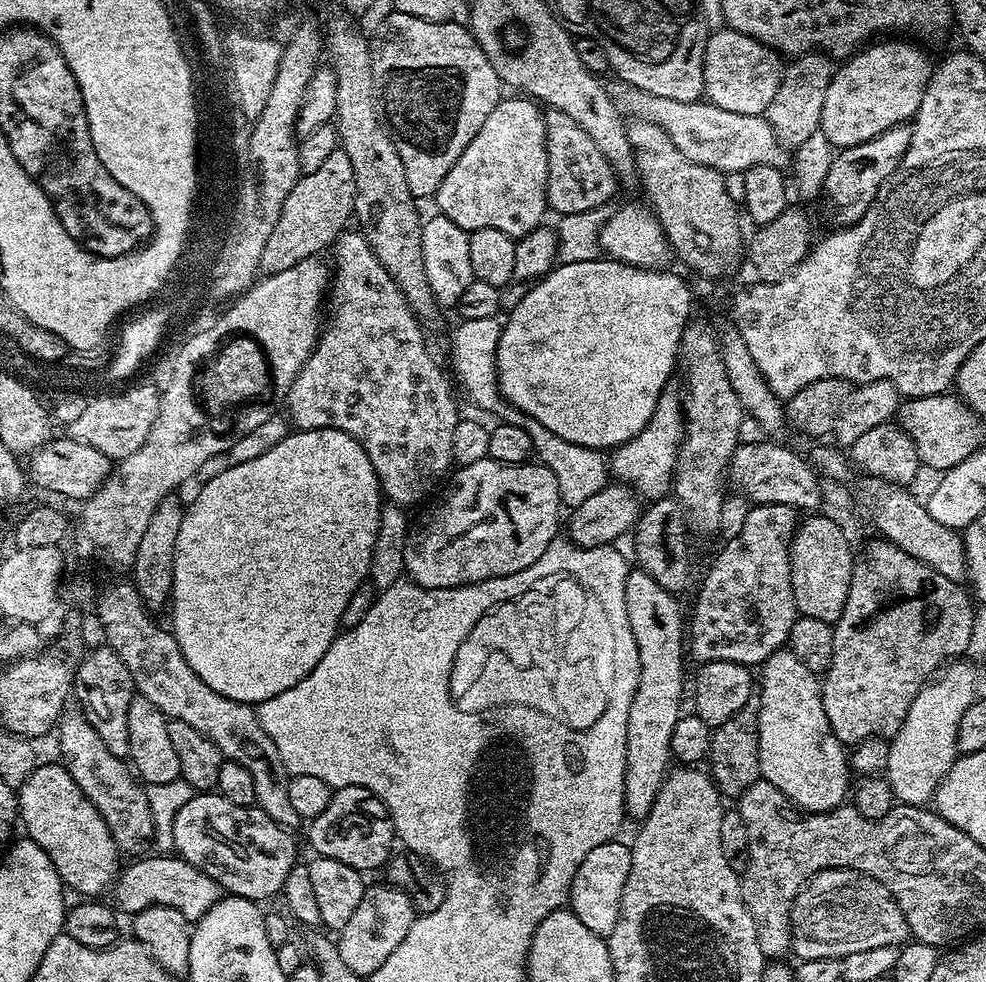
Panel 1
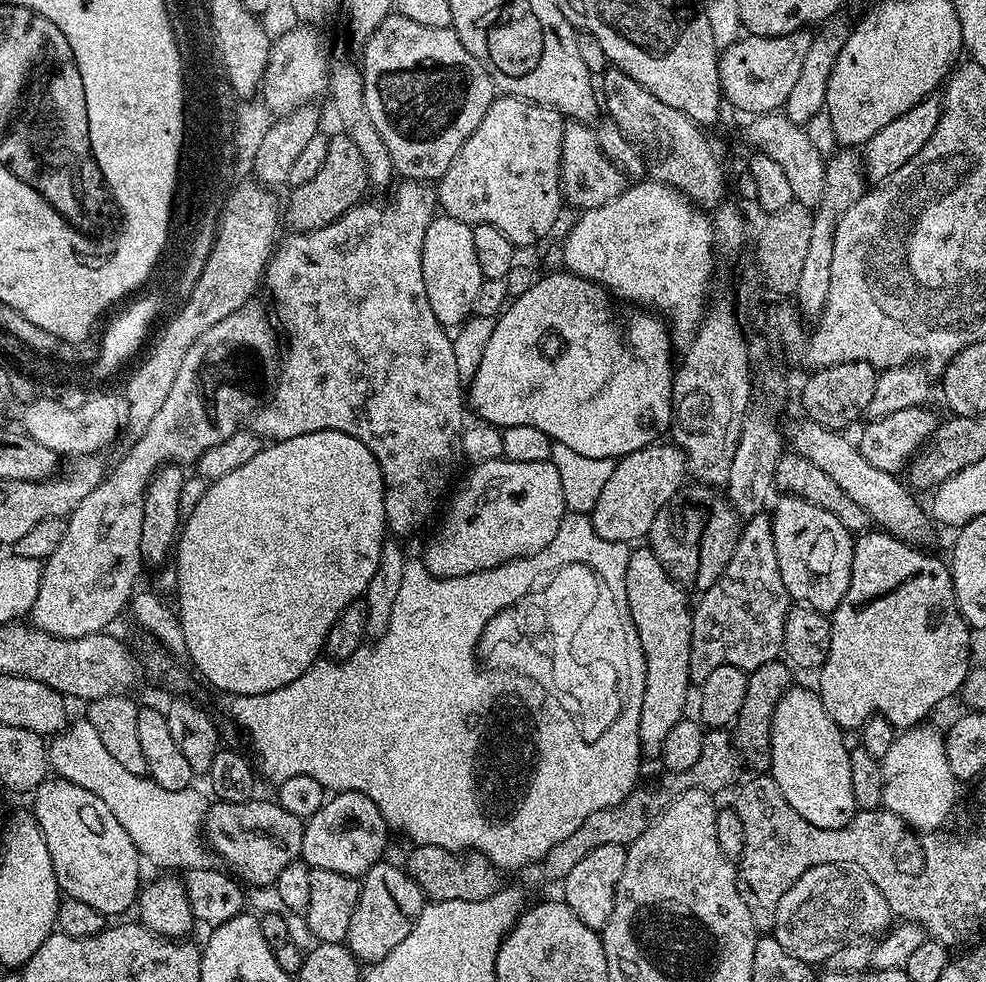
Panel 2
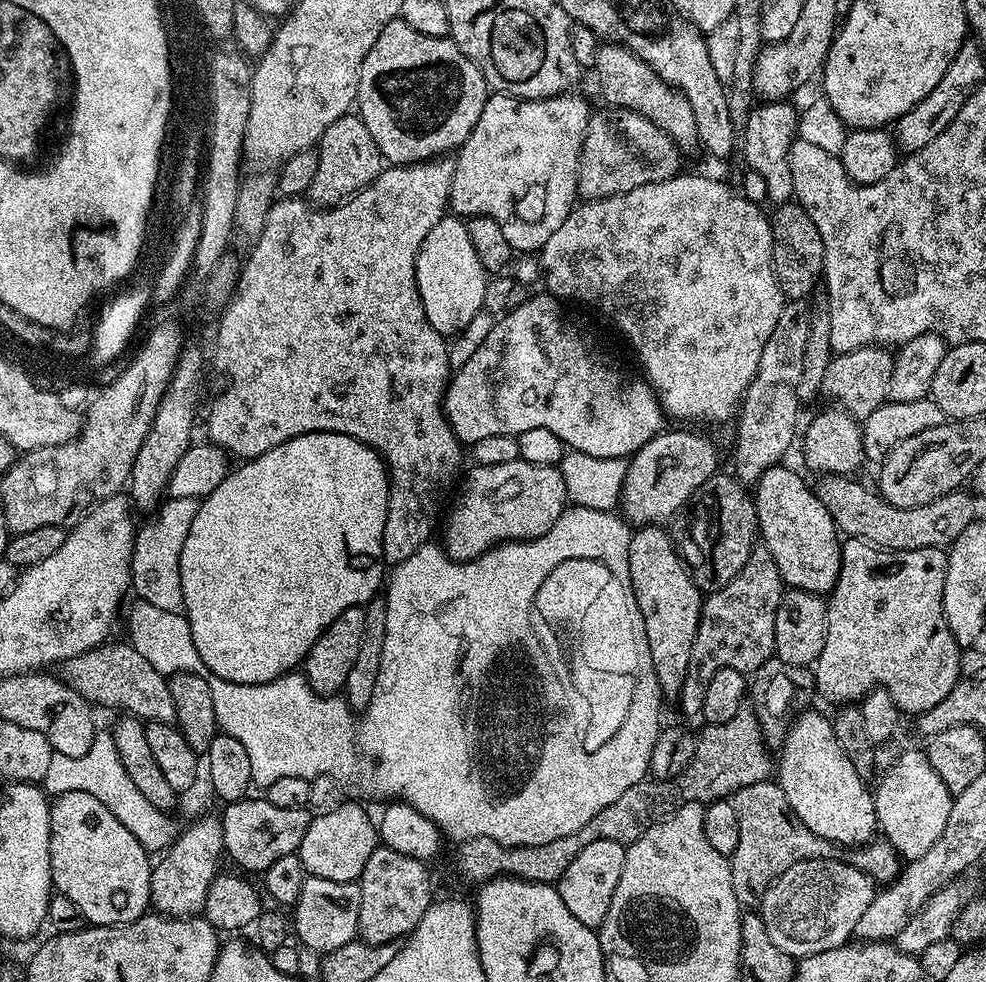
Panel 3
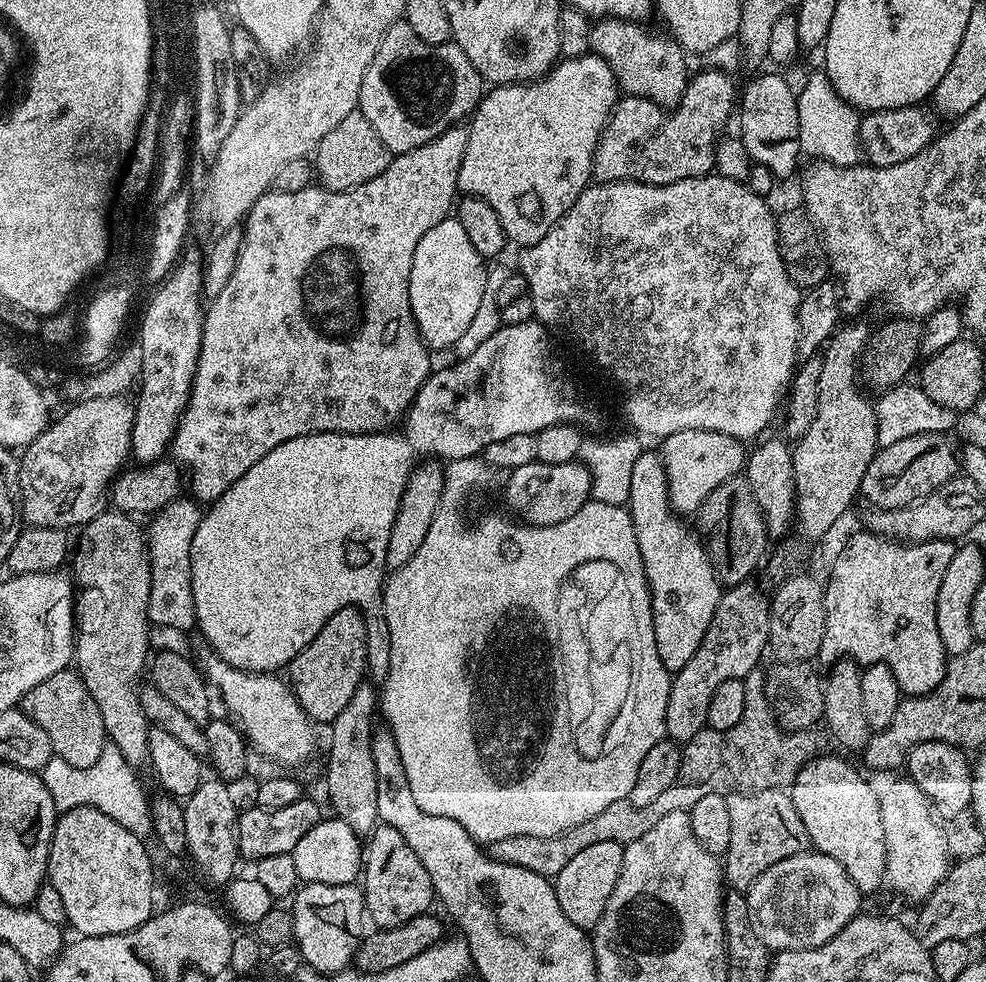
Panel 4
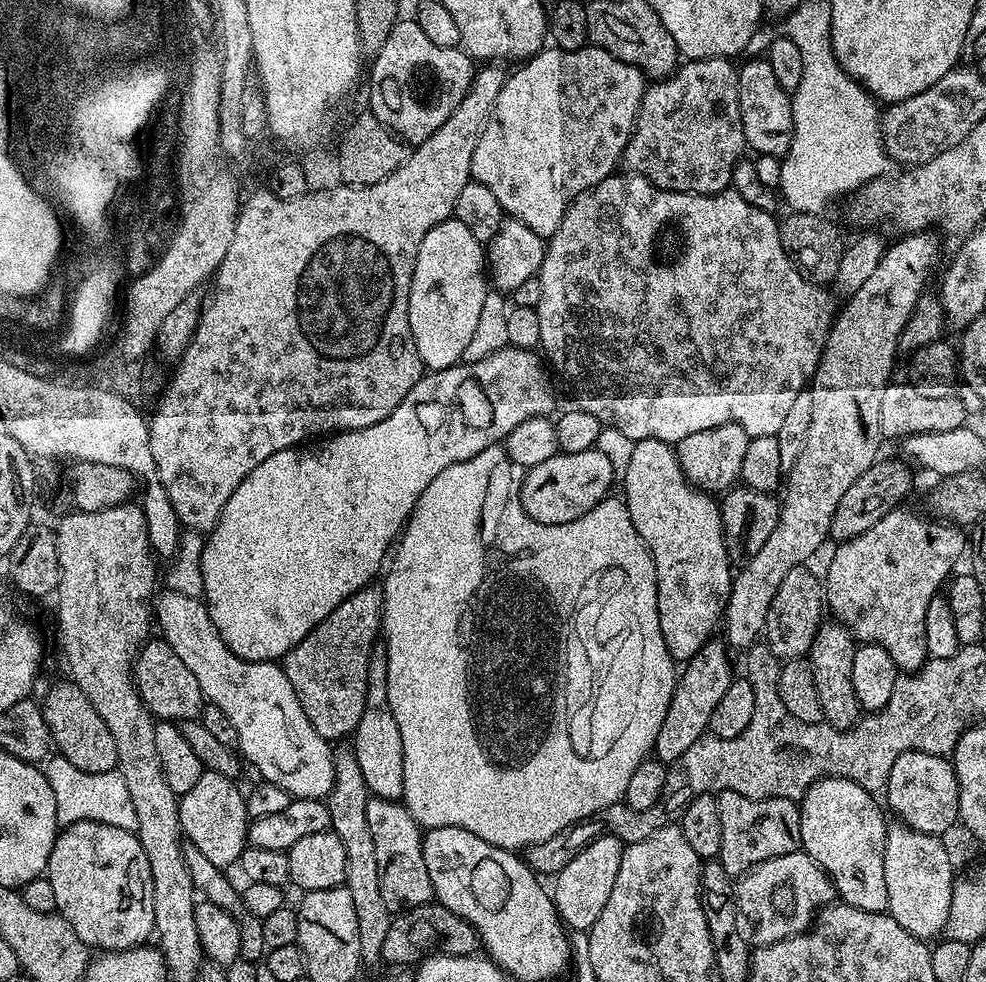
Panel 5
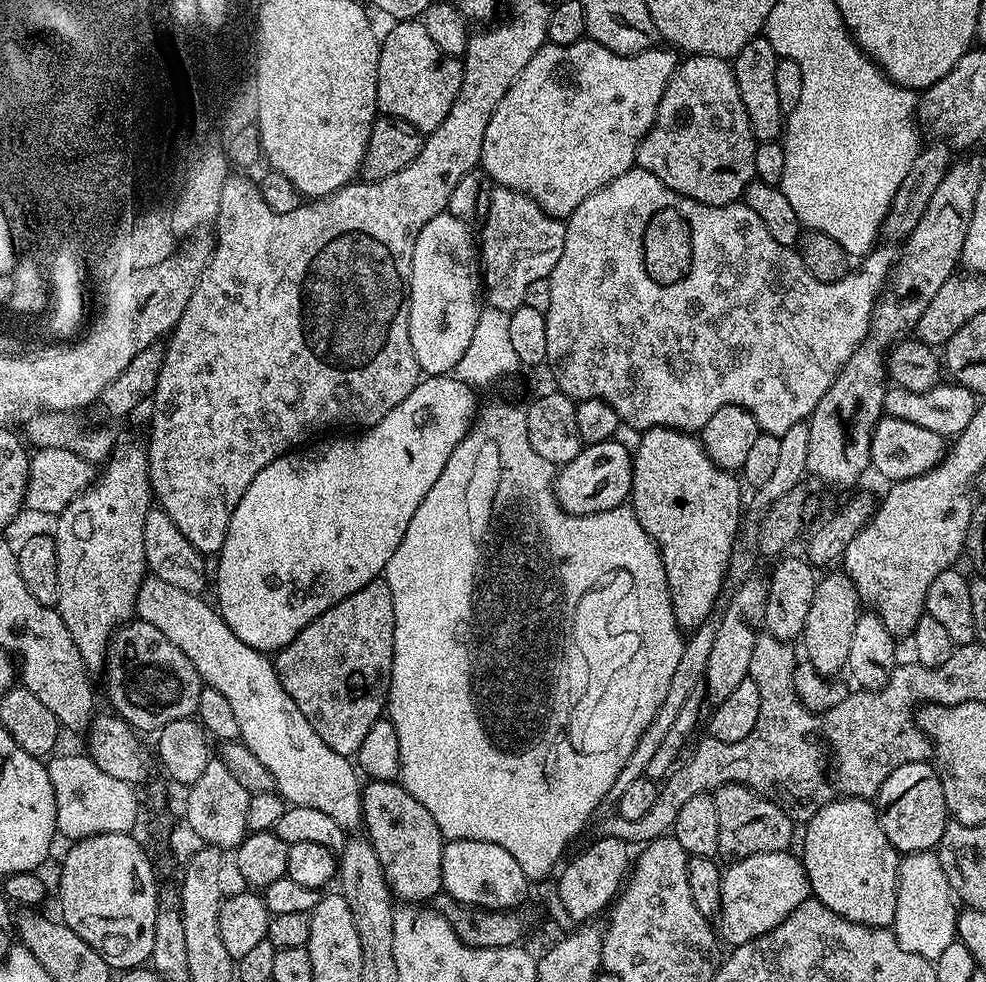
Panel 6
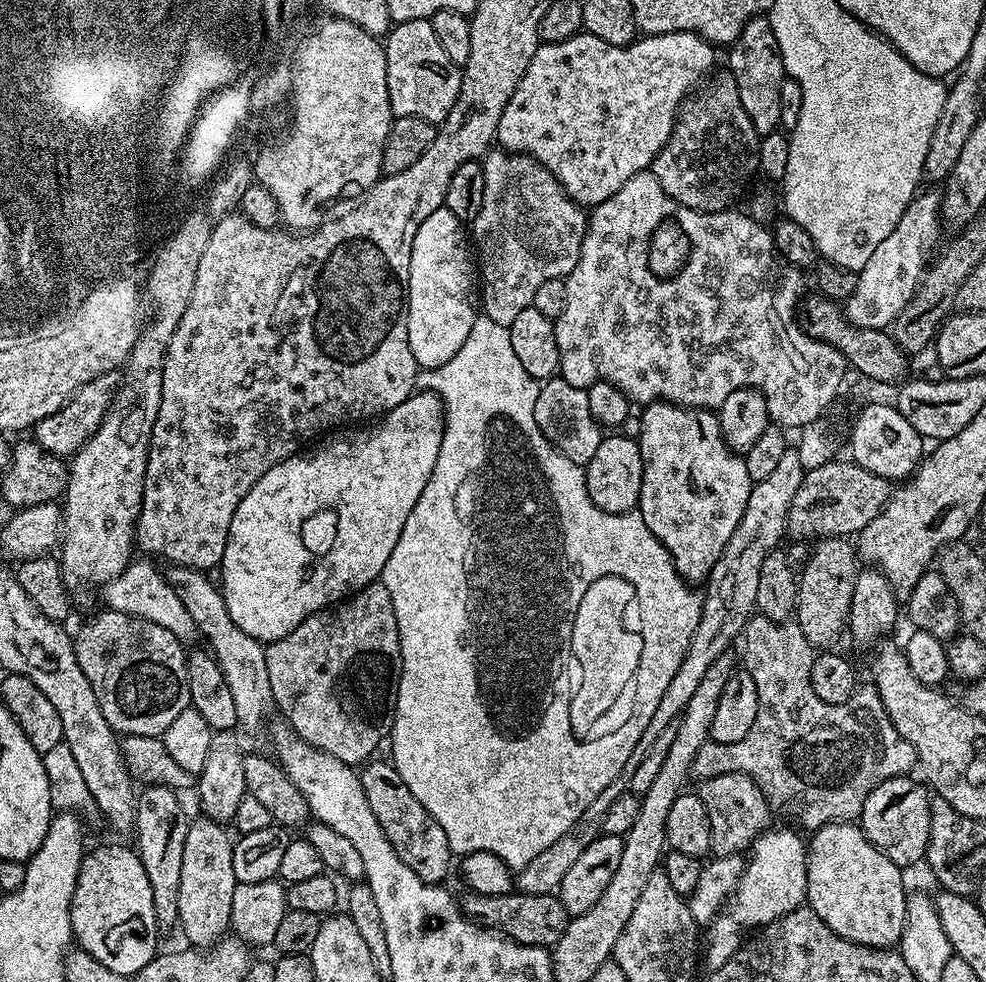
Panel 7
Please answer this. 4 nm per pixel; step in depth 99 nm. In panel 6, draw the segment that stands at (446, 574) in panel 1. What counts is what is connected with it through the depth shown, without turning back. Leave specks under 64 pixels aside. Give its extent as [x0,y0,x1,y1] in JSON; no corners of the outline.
[555,439,632,516]

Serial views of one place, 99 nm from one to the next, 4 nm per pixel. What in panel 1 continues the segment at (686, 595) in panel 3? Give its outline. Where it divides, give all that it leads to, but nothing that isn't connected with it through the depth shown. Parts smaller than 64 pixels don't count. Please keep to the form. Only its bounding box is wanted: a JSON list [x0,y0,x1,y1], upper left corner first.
[624,570,686,822]

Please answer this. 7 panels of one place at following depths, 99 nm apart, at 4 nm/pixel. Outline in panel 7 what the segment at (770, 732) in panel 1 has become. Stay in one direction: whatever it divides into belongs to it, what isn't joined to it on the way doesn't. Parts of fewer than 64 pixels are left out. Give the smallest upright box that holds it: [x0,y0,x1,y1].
[806,822,908,949]

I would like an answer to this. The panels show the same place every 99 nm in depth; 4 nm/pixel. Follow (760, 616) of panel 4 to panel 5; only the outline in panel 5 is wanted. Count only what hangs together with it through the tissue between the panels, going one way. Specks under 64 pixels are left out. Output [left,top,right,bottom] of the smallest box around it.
[654,638,734,766]

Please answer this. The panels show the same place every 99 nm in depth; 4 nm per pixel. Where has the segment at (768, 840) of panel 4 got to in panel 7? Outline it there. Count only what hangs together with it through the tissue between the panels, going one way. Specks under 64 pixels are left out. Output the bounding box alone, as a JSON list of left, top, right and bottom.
[698,774,770,856]

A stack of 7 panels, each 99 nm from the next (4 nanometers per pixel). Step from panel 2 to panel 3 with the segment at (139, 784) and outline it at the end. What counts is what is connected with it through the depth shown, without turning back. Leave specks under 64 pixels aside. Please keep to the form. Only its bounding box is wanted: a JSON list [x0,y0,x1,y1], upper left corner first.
[42,731,178,854]

